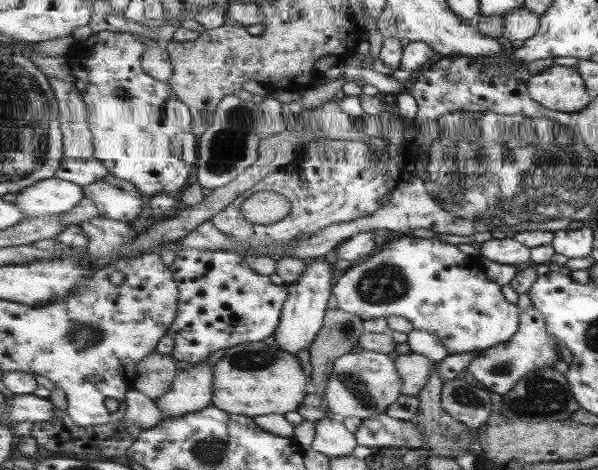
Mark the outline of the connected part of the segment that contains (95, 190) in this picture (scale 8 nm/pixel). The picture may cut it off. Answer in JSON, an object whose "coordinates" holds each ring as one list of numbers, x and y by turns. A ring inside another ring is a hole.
{"coordinates":[[107,174,94,184,82,186,85,198,93,200,100,216,130,224,143,213,143,195,133,182]]}

